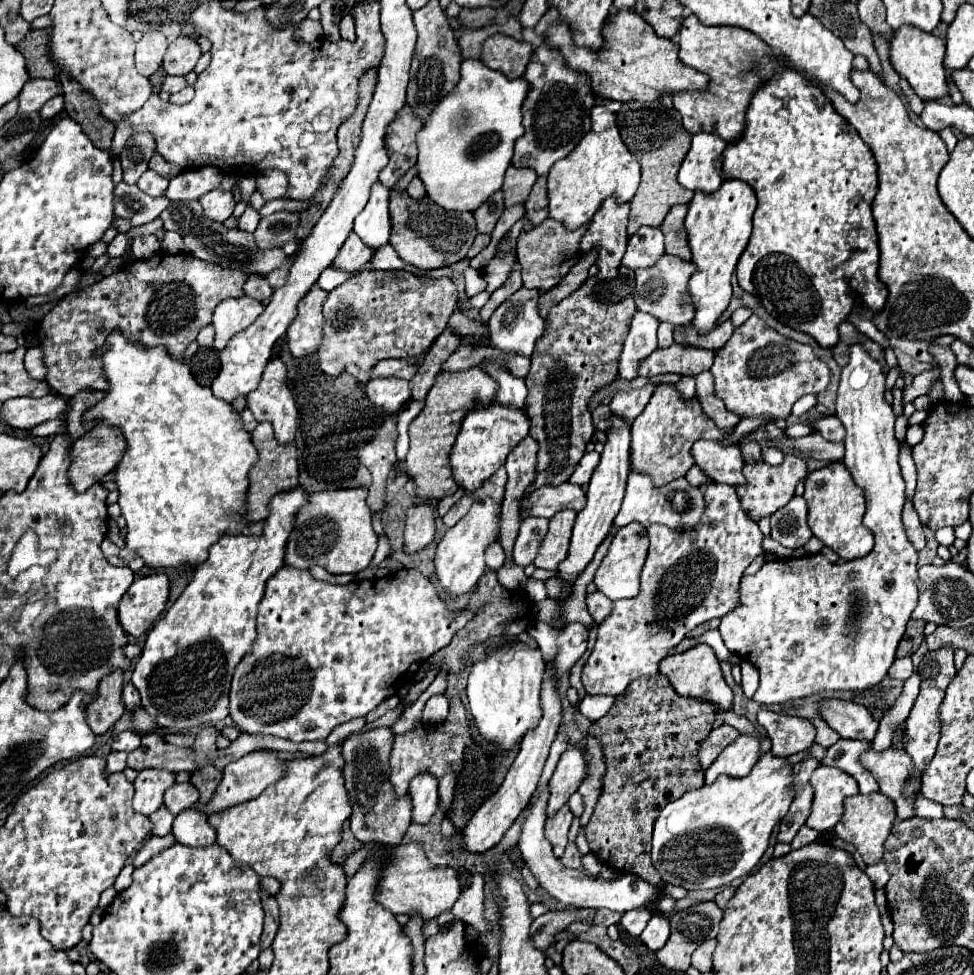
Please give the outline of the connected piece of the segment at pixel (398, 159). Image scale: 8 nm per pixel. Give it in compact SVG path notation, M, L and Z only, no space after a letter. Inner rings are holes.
M404 104L404 108L390 122L386 132L386 148L390 162L382 168L382 180L386 182L386 186L394 186L404 176L404 172L416 164L416 134L420 128L422 122L412 114L408 104Z

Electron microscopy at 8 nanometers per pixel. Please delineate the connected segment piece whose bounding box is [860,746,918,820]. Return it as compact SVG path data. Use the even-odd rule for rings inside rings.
M892 746L886 752L868 750L868 754L864 754L864 758L860 758L860 760L872 772L876 782L880 784L880 792L894 800L898 818L900 820L912 818L918 792L914 792L912 796L902 794L904 786L912 780L912 774L914 774L912 758L904 750Z

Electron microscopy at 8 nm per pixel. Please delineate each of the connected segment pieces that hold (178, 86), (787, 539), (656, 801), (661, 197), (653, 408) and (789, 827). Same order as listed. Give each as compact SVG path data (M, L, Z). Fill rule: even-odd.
M166 76L162 90L166 90L168 94L174 94L174 92L186 88L186 86L188 86L188 84L186 84L186 80L184 80L182 76Z
M794 496L784 508L772 514L772 538L786 548L800 548L812 538L806 524L806 500Z
M652 674L636 678L628 686L626 698L616 696L616 702L610 712L594 722L590 734L602 742L608 770L604 776L604 788L598 798L596 810L590 818L590 824L586 826L586 840L590 844L592 854L596 854L602 864L622 874L636 874L654 886L662 882L658 870L652 866L650 860L652 826L660 810L668 802L672 802L672 798L680 798L680 794L704 786L704 770L698 762L698 746L710 734L714 714L716 706L712 702L678 696L664 674Z
M666 106L638 108L638 110L624 108L622 112L616 114L616 120L624 144L642 164L642 182L636 196L630 202L632 208L630 208L628 236L634 236L640 226L660 226L672 206L688 204L692 200L694 192L686 190L676 180L678 168L690 148L692 134L682 126L680 114L674 108Z
M660 384L656 386L656 392L652 394L648 406L644 408L644 412L634 420L632 424L632 472L644 472L652 476L652 482L656 482L656 486L664 486L676 478L682 478L692 462L692 454L690 448L696 440L700 438L712 438L712 440L724 440L730 438L734 432L732 430L720 430L714 420L710 420L698 398L684 398L680 396L680 392L670 386L670 384Z
M806 758L800 764L794 764L794 792L796 792L796 796L794 796L794 802L792 802L788 814L780 822L780 832L778 832L780 842L792 842L794 836L798 834L798 830L804 826L806 818L810 816L812 798L814 798L814 790L810 786L810 774L818 766L820 766L820 762L816 758Z

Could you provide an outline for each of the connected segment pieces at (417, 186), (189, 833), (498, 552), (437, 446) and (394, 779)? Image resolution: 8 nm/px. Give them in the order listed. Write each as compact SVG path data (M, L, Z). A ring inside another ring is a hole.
M414 178L412 182L410 182L410 186L408 186L408 196L410 198L414 198L414 200L422 200L424 196L426 196L426 190L424 190L424 184L420 182L420 178Z
M188 808L174 818L172 834L184 846L208 846L216 842L216 830L208 824L208 816Z
M496 542L492 544L488 550L486 550L486 566L490 570L500 570L504 566L504 560L506 560L506 554L504 554L504 548Z
M482 368L464 372L442 372L426 396L426 406L410 424L410 450L406 454L408 476L416 482L416 492L424 500L440 500L458 490L450 470L450 450L460 432L464 414L496 404L498 384Z
M458 696L450 700L448 718L442 724L420 724L406 734L394 736L394 744L390 752L390 782L396 790L396 796L398 798L406 796L410 780L424 772L440 780L448 772L448 768L452 768L454 776L460 776L464 768L464 752L470 746L470 742L472 742L470 720L468 720L464 702Z

